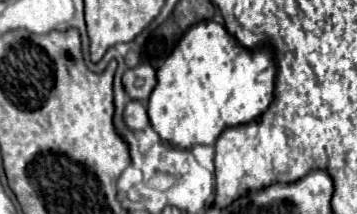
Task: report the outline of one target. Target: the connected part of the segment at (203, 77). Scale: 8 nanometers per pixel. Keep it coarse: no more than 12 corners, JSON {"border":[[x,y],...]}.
{"border":[[187,29],[147,113],[175,147],[213,145],[273,101],[271,47]]}

